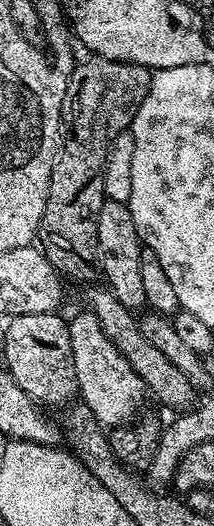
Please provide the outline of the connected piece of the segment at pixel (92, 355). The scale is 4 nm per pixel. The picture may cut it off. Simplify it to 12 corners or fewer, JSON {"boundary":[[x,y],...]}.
{"boundary":[[96,314],[68,321],[79,400],[98,425],[128,425],[147,400]]}

